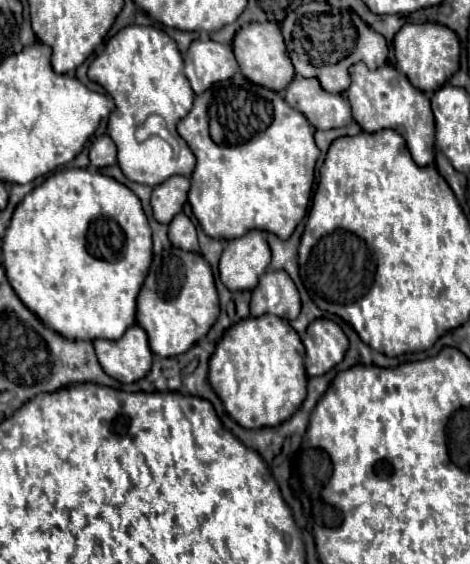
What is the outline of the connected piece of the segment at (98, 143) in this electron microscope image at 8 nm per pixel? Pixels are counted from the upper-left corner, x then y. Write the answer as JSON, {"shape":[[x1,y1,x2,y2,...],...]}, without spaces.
{"shape":[[101,135,91,143,89,159,93,169,103,169,117,163,117,147,109,135]]}

